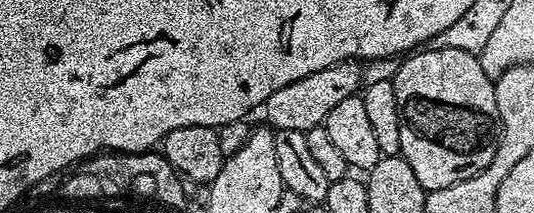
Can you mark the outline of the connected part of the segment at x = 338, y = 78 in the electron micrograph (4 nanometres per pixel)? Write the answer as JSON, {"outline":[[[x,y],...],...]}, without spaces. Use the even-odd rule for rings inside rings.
{"outline":[[[356,61],[341,62],[338,66],[313,72],[311,76],[303,76],[303,80],[287,84],[287,88],[279,88],[279,92],[271,92],[263,107],[266,118],[264,121],[273,130],[292,128],[294,132],[322,125],[332,108],[340,101],[352,97],[360,89],[361,70],[362,65]]]}

